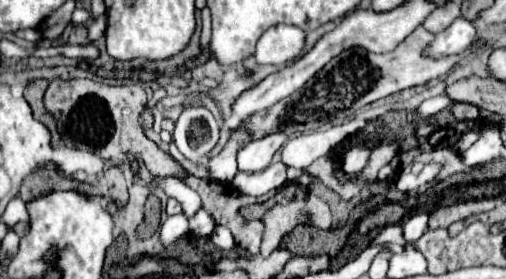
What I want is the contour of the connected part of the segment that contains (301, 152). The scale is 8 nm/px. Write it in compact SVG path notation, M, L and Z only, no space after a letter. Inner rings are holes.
M353 118L353 120L347 120L347 122L337 124L329 130L323 130L323 132L293 136L281 148L281 162L285 166L293 166L293 168L307 168L313 160L325 156L339 142L343 142L347 136L361 132L365 126L367 126L367 120Z

